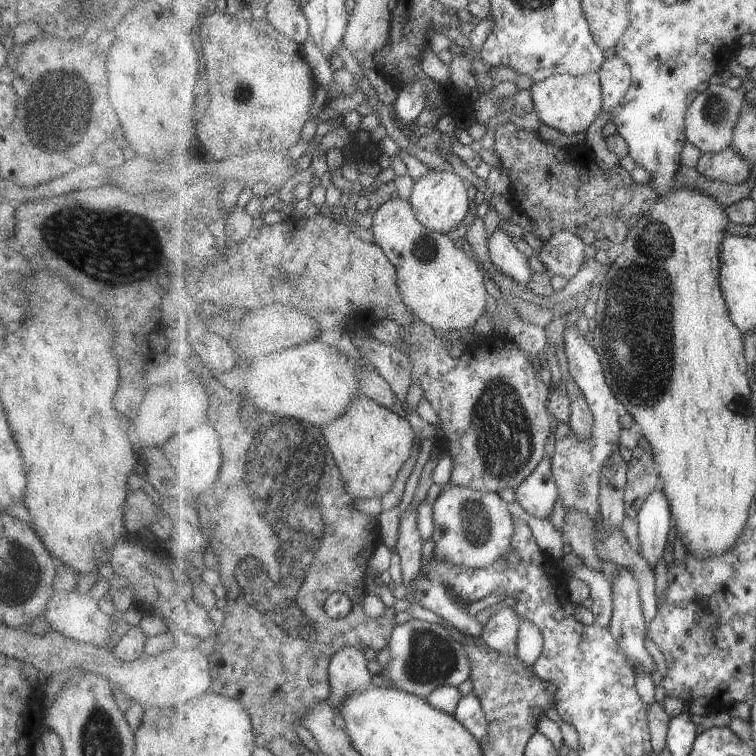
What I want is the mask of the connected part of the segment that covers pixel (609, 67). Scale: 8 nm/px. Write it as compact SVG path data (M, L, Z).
M616 54L603 63L598 73L602 76L604 110L612 116L614 108L621 104L622 98L631 87L633 72L629 63Z

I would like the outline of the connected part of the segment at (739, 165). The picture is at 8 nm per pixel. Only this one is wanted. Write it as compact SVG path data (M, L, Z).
M725 148L722 152L701 152L697 166L702 178L721 181L730 185L740 184L749 178L751 166L743 154Z

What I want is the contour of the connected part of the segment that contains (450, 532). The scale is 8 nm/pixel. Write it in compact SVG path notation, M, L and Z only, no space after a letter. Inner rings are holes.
M446 483L443 492L437 501L433 504L433 516L435 520L435 531L432 536L434 543L434 553L439 560L449 562L451 566L459 568L471 568L472 571L489 568L489 564L495 564L499 560L505 560L507 552L513 548L515 532L517 528L513 523L513 516L517 512L515 505L514 510L509 512L509 502L505 502L497 492L479 491L465 486L455 486L455 484Z

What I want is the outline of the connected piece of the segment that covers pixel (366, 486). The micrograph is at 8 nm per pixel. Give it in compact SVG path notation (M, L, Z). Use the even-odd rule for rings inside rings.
M364 395L355 396L353 404L349 404L341 416L322 429L346 481L347 492L365 500L383 497L393 488L397 474L402 472L403 464L411 456L415 440L415 432L405 415L393 412Z

